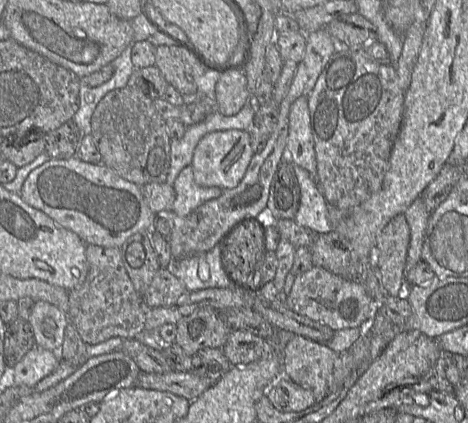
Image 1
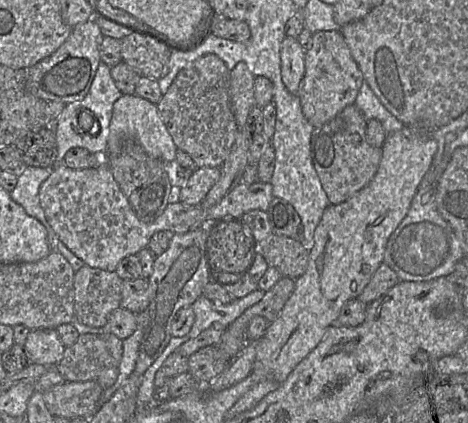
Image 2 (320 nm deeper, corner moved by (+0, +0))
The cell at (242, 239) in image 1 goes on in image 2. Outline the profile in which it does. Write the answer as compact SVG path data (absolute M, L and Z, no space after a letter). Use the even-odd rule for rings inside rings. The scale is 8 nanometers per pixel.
M224 219L210 225L206 255L212 280L220 284L236 282L247 272L257 252L258 243L250 229L240 219Z

